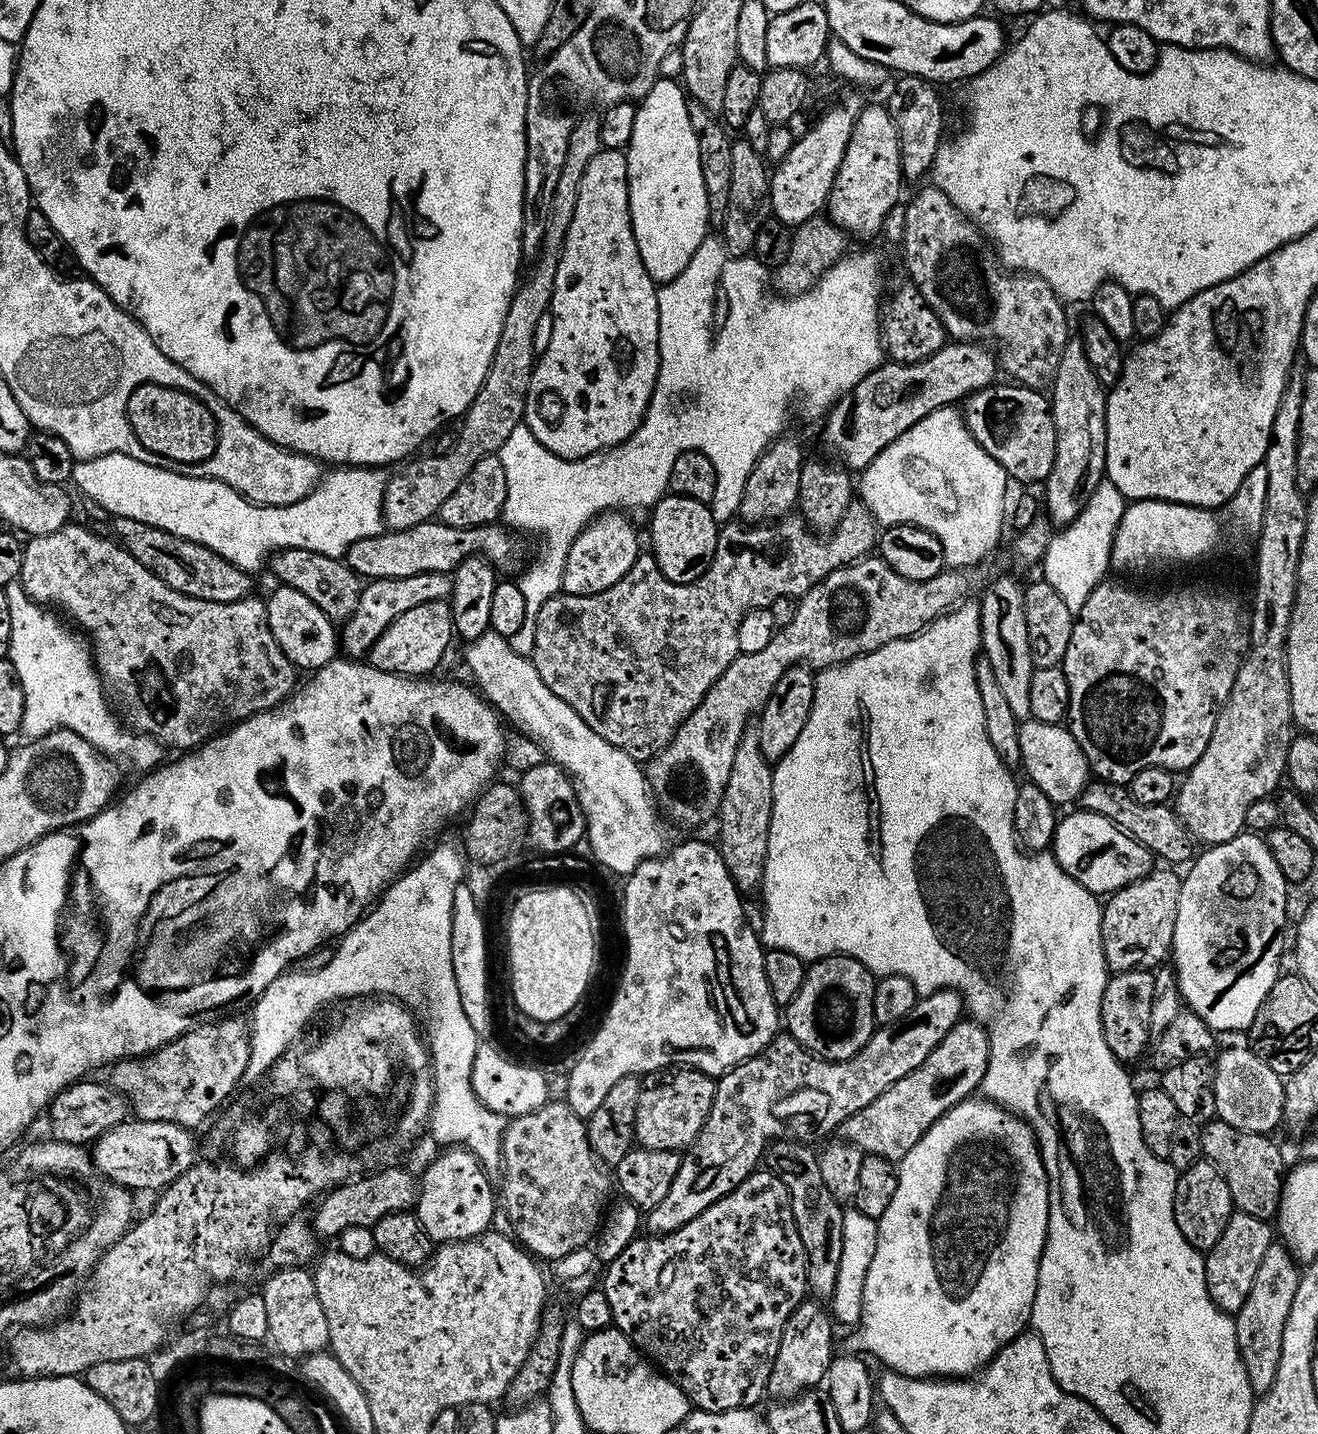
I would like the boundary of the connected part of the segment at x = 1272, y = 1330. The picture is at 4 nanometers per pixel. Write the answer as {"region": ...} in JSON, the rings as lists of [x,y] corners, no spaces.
{"region":[[[1274,1242],[1266,1250],[1262,1266],[1258,1266],[1258,1278],[1246,1298],[1240,1312],[1235,1313],[1236,1337],[1240,1343],[1240,1359],[1249,1374],[1268,1372],[1275,1374],[1282,1356],[1283,1330],[1298,1295],[1302,1275],[1301,1265],[1289,1254],[1280,1242]]]}

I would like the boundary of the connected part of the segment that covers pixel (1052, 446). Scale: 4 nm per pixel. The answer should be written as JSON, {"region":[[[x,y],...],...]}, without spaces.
{"region":[[[987,391],[977,392],[966,401],[966,423],[970,434],[1001,466],[1009,477],[1025,486],[1043,485],[1056,461],[1056,423],[1047,399],[1036,396],[1032,405],[1020,400],[1009,412],[996,412],[996,400]]]}

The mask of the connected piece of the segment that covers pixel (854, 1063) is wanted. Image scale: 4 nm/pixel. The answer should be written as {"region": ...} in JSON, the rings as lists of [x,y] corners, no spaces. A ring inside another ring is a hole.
{"region":[[[944,989],[932,996],[921,997],[904,1019],[877,1029],[867,1046],[854,1059],[837,1066],[841,1094],[835,1098],[835,1107],[819,1120],[818,1137],[826,1138],[834,1131],[837,1133],[850,1117],[872,1105],[882,1094],[886,1094],[886,1090],[902,1082],[902,1078],[916,1073],[959,1024],[963,1010],[960,994]]]}

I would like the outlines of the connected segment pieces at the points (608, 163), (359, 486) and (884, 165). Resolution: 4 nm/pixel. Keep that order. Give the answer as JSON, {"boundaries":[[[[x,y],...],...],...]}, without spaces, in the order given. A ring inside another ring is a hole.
{"boundaries":[[[[601,150],[588,161],[585,176],[578,183],[576,209],[554,278],[550,309],[552,333],[548,336],[548,345],[545,348],[543,345],[539,353],[538,363],[529,373],[525,389],[525,415],[544,421],[531,421],[528,427],[555,456],[572,463],[588,459],[591,453],[614,448],[639,430],[652,398],[654,382],[660,374],[660,313],[653,307],[658,292],[655,287],[652,289],[652,280],[648,277],[650,268],[637,246],[629,210],[627,157],[623,151]],[[624,355],[632,356],[628,364],[636,368],[630,382],[624,382],[618,370]]],[[[340,468],[330,473],[297,504],[280,509],[280,548],[317,552],[335,560],[347,557],[350,546],[385,531],[385,485],[386,476],[372,468]]],[[[865,107],[854,126],[853,137],[837,171],[826,212],[849,237],[868,240],[884,228],[888,215],[901,203],[896,194],[896,152],[902,148],[898,130],[887,107]]]]}

